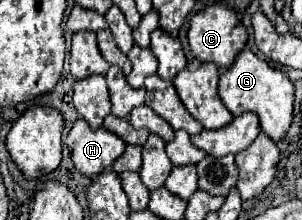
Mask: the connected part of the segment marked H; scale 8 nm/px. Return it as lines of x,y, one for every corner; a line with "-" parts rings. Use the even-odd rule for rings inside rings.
82,118
72,126
66,146
76,170
88,178
100,176
126,150
124,140
120,140
116,134
108,132
106,128
92,130

